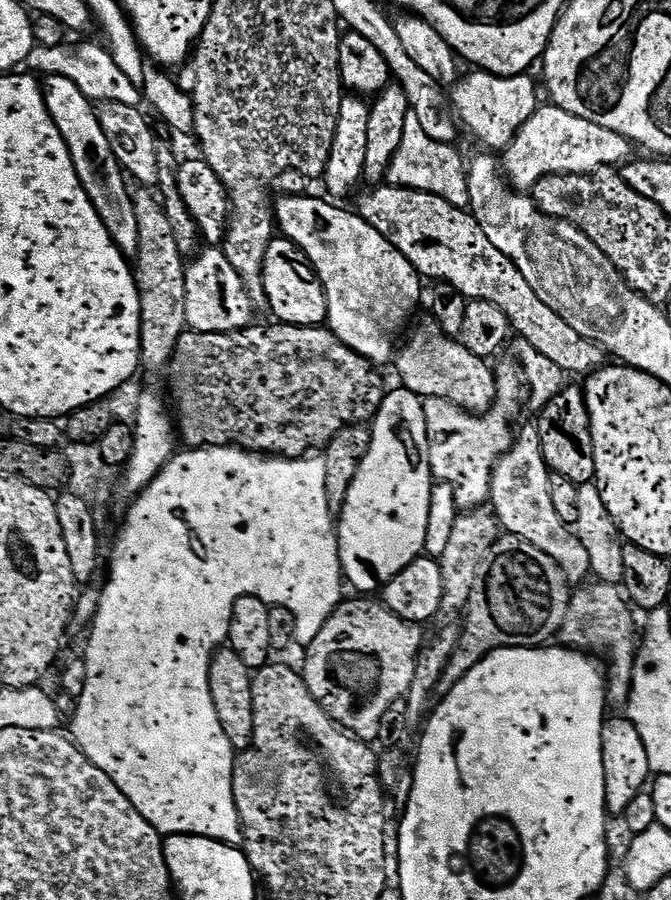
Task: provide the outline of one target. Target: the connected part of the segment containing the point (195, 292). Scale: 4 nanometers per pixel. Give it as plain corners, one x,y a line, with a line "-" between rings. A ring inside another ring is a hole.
205,247
196,258
187,265
185,274
187,327
194,332
239,332
249,327
254,315
252,299
242,278
238,278
238,270
230,266
223,247

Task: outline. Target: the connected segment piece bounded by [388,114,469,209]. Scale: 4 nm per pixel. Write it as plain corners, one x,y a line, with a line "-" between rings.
415,114
409,115
406,122
406,134
402,138
402,146
396,157
392,159
392,165
388,171
388,180
398,188
413,188
414,190
422,190
430,194
438,194
442,198
446,198
446,202
450,202
454,206
467,209
468,203
468,174
466,171
465,161
460,161
460,156
455,152
455,147
440,144
437,140
431,140
420,131
420,123

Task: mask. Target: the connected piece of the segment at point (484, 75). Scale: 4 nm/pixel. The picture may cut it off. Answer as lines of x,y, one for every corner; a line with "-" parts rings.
472,70
465,80
463,77
451,89
450,100
454,105
455,115
463,127
465,124
488,147
485,149
503,150
508,148
512,139
516,137
516,132
536,112
538,107
536,84
530,77
531,75
528,74
496,76
493,72

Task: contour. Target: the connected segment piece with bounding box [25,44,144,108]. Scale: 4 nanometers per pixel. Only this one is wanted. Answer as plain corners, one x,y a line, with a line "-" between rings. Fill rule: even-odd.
65,44
62,47
38,47
32,48
25,60
25,65
32,68
40,68
44,76
62,76
69,78
76,86
86,94
88,100
93,102
120,102
124,106
141,107
144,102
141,89
130,82
116,65
112,53
107,47
96,44
78,44
71,46

